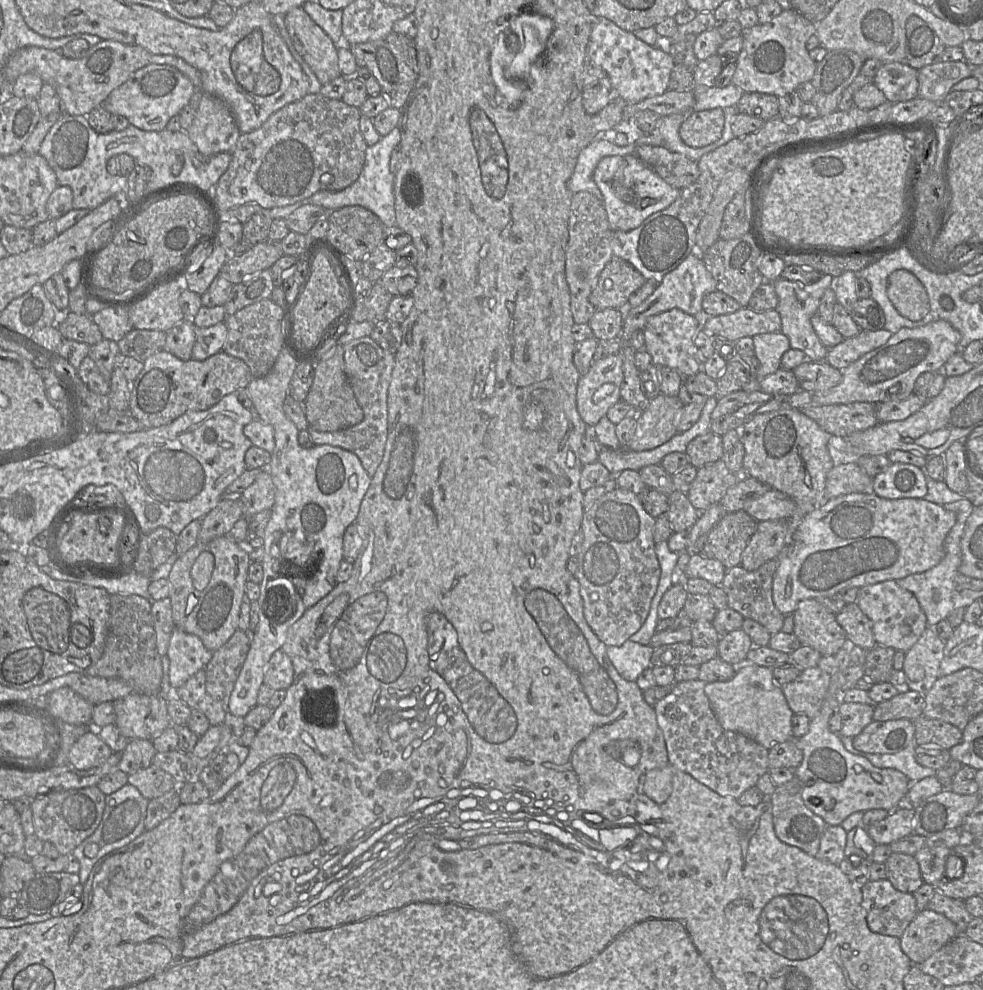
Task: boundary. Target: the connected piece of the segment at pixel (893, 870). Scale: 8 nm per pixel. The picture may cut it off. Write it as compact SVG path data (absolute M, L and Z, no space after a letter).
M893 852L886 860L885 867L886 879L901 892L913 893L924 883L913 855Z

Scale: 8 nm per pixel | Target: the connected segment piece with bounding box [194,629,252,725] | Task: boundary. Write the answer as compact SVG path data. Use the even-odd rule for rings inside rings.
M238 629L222 647L212 653L212 657L204 669L206 675L205 694L194 709L201 711L211 725L221 725L224 722L230 695L247 657L251 638L251 631Z

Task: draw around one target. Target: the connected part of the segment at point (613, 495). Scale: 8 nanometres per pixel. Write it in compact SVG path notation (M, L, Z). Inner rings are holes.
M619 487L601 496L584 512L581 523L583 540L574 556L570 556L567 566L580 584L585 619L607 646L618 646L629 640L649 614L661 576L653 538L655 520L646 512L637 494Z

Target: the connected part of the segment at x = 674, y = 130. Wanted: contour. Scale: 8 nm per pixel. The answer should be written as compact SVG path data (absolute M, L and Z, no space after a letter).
M684 114L661 116L656 129L651 133L651 135L649 137L640 138L633 144L664 147L697 162L703 155L735 138L732 132L732 124L736 115L733 115L732 122L726 121L724 123L722 136L718 141L702 148L689 147L682 141L679 134L680 126L685 120L685 117L686 115Z

